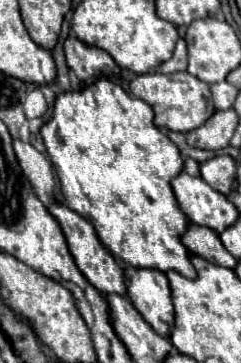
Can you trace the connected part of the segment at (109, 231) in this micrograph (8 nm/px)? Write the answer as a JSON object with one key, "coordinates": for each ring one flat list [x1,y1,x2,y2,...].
{"coordinates":[[97,78,81,92,65,92,57,96,53,116,41,128,41,136,59,176,65,204,93,224,101,244,115,258,133,268,153,268,163,274,177,270,185,278,197,278,189,250,181,242,189,220,181,212,171,188,171,180,183,170,183,156,179,154,179,148,155,128,153,110,147,102,129,96,113,80]]}

